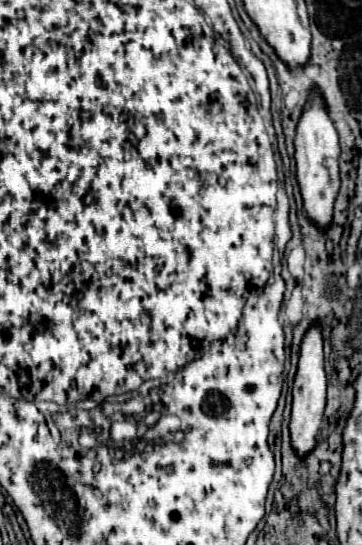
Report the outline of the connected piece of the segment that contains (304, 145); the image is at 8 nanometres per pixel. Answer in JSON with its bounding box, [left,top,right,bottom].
[295,91,341,229]

